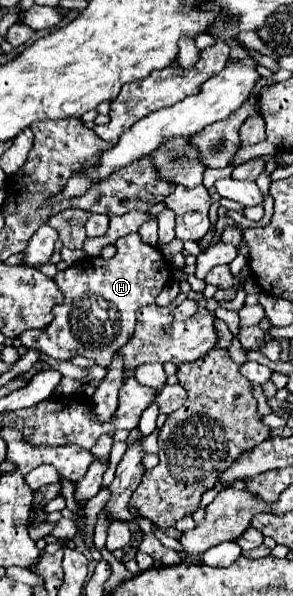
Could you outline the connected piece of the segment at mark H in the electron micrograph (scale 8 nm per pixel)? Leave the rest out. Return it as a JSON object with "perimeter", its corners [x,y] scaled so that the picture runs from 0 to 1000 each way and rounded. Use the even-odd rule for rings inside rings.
{"perimeter":[[[471,391],[430,394],[396,408],[403,424],[382,435],[348,435],[348,431],[300,431],[218,455],[198,455],[184,461],[191,478],[212,485],[218,492],[218,508],[184,515],[184,539],[157,549],[157,552],[109,552],[109,555],[82,555],[68,562],[68,572],[89,586],[130,586],[184,602],[212,602],[232,606],[259,596],[321,602],[328,612],[341,616],[369,616],[382,599],[437,576],[437,569],[451,565],[451,552],[457,552],[457,529],[478,515],[491,512],[519,512],[532,505],[532,495],[560,485],[560,478],[587,468],[587,445],[553,431],[539,414],[519,414],[505,408],[491,408],[478,401]]]}

